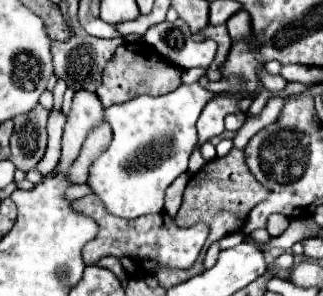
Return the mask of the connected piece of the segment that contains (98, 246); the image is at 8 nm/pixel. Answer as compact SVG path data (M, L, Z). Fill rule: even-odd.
M94 194L78 198L74 202L74 208L92 216L100 224L98 236L92 242L88 242L82 250L84 262L96 264L104 256L114 256L122 262L128 276L134 276L134 268L136 268L136 278L152 276L156 272L156 268L160 268L160 266L190 268L196 262L196 258L198 258L198 254L200 254L200 250L206 242L206 236L208 236L206 224L178 228L174 224L174 218L168 216L166 212L140 216L140 218L132 218L132 220L110 216L110 212L106 212L106 208L102 208L102 200L98 200L98 196L94 196Z

